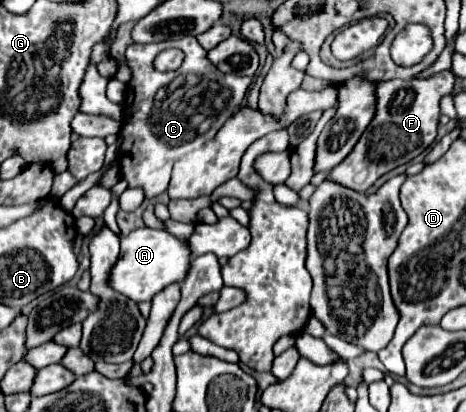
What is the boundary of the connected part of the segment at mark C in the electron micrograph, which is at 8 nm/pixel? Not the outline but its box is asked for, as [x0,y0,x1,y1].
[118,35,252,199]

